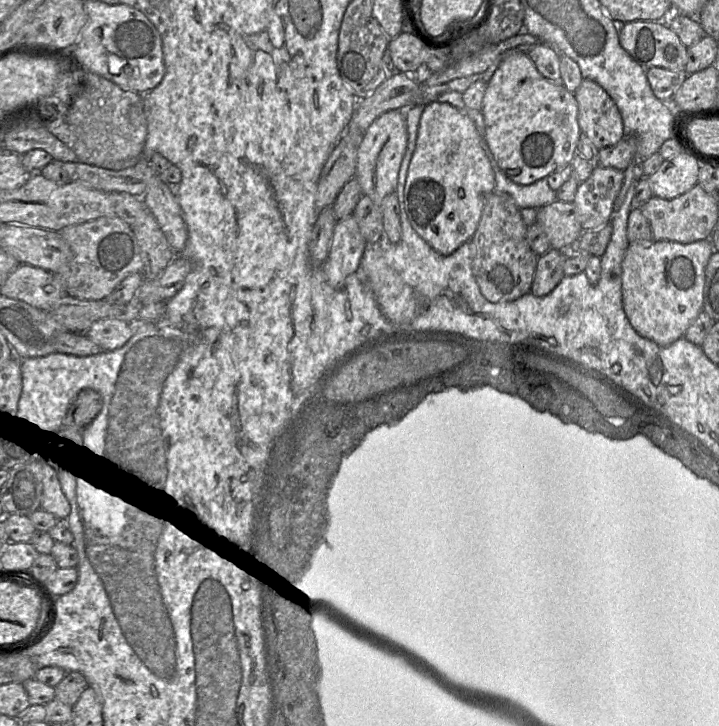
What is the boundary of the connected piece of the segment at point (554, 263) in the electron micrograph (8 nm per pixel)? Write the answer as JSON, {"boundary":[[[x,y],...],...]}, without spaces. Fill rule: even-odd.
{"boundary":[[[550,248],[537,259],[530,292],[536,296],[550,293],[564,276],[565,255],[561,250]]]}

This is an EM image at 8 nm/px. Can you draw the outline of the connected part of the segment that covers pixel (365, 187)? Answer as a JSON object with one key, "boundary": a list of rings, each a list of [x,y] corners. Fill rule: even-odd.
{"boundary":[[[389,110],[376,118],[364,132],[357,152],[355,176],[363,195],[381,206],[383,198],[394,192],[398,172],[407,147],[405,110]]]}

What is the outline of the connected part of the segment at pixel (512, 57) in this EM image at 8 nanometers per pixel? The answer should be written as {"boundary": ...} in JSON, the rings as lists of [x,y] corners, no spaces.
{"boundary":[[[511,49],[503,58],[487,83],[481,112],[484,118],[484,140],[498,166],[515,183],[527,185],[547,177],[558,167],[571,164],[577,153],[580,136],[578,103],[573,93],[562,83],[553,83],[543,77],[523,49]]]}

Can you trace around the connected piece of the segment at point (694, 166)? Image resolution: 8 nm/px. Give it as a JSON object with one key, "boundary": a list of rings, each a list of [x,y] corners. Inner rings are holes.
{"boundary":[[[681,152],[663,161],[658,170],[648,178],[652,195],[662,199],[673,199],[698,183],[700,163],[691,155]]]}

